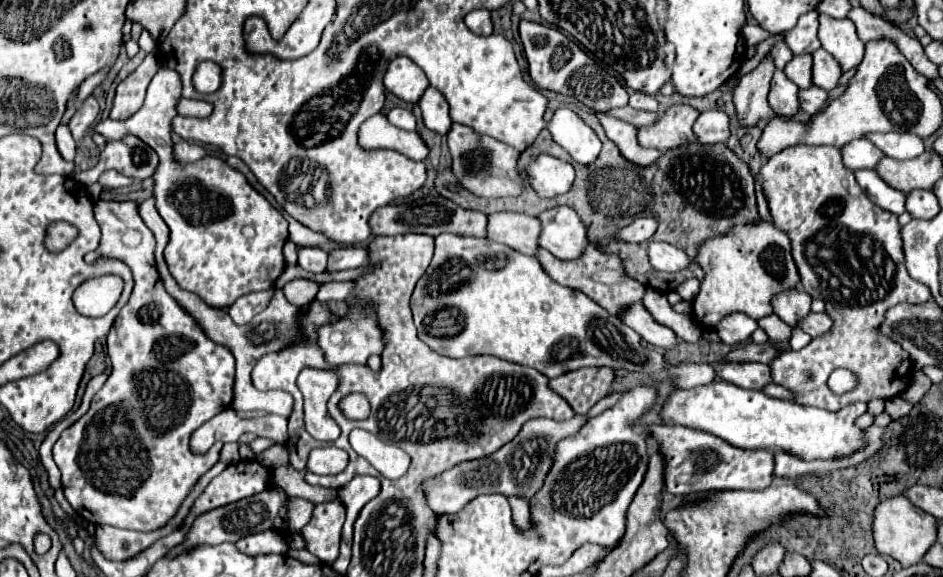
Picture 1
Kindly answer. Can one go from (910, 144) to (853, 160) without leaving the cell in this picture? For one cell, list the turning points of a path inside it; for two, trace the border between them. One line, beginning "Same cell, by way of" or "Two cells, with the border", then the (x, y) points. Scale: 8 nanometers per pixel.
Two cells, with the border (865, 138), (872, 141), (882, 153), (885, 153), (885, 156)

